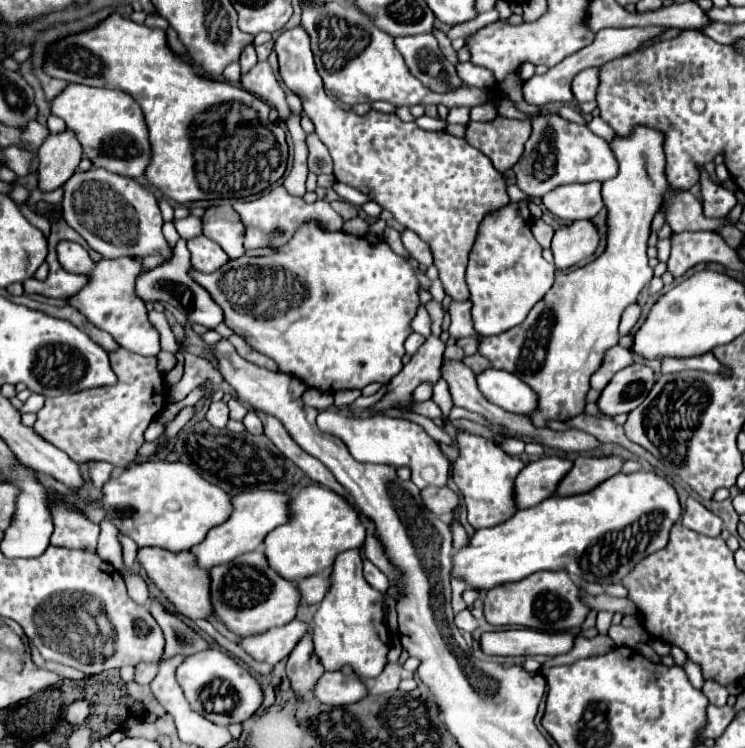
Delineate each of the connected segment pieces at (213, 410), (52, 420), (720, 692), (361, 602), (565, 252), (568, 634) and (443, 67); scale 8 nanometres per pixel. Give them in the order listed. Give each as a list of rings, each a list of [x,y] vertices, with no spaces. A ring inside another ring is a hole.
[[[212,401],[210,409],[206,413],[206,419],[208,419],[208,423],[212,427],[218,427],[218,429],[226,427],[226,423],[228,423],[228,407],[226,407],[226,403],[224,401],[216,401],[216,403]]]
[[[118,347],[116,351],[110,351],[110,359],[114,359],[112,371],[118,377],[116,385],[84,389],[62,397],[46,397],[44,407],[38,411],[34,431],[54,447],[68,453],[78,465],[108,461],[124,469],[134,461],[142,447],[144,431],[154,415],[166,407],[168,387],[158,369],[158,357],[144,357]]]
[[[706,681],[702,693],[708,697],[708,701],[712,705],[718,705],[718,707],[726,705],[726,701],[728,701],[728,691],[724,687],[720,687],[718,683],[714,683],[714,681]]]
[[[344,551],[342,555],[338,555],[336,563],[334,563],[334,573],[332,573],[332,587],[326,595],[326,599],[320,603],[320,609],[314,615],[314,623],[312,623],[312,641],[314,641],[314,653],[320,661],[320,665],[324,667],[324,671],[338,671],[344,665],[350,665],[352,671],[362,677],[378,677],[382,673],[382,669],[386,667],[388,659],[388,651],[390,651],[390,633],[388,627],[384,623],[384,595],[374,591],[364,575],[362,575],[362,559],[360,559],[360,551]]]
[[[574,221],[568,227],[562,227],[554,233],[552,239],[552,253],[556,269],[568,269],[590,255],[600,245],[598,229],[592,221]]]
[[[510,629],[484,633],[480,647],[486,655],[548,655],[556,657],[574,647],[576,635],[572,631],[544,633],[534,629]]]
[[[434,33],[396,37],[394,43],[406,59],[410,73],[420,79],[428,89],[436,93],[446,93],[462,85],[462,81],[458,81],[454,65],[438,49]]]

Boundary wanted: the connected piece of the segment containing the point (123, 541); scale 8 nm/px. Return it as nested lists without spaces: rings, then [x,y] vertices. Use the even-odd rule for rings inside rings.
[[[118,535],[118,541],[122,545],[122,553],[124,553],[124,563],[126,567],[132,567],[132,569],[138,569],[138,563],[136,563],[136,553],[138,553],[138,547],[126,537],[126,535]]]

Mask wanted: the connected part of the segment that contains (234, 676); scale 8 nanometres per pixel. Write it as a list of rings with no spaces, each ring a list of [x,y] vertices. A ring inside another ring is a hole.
[[[210,649],[210,651],[202,651],[202,653],[198,653],[198,655],[186,657],[184,663],[178,667],[176,675],[178,675],[178,683],[180,683],[180,687],[184,689],[184,695],[186,695],[188,703],[190,703],[190,707],[192,707],[198,715],[206,717],[208,721],[212,721],[212,723],[216,723],[216,725],[228,727],[230,723],[242,723],[242,721],[250,719],[250,715],[254,715],[254,711],[262,705],[262,689],[260,689],[258,679],[256,679],[248,669],[240,667],[240,665],[238,665],[228,653],[224,653],[224,651]],[[214,679],[226,681],[230,687],[234,687],[234,691],[236,691],[236,695],[238,695],[238,703],[236,703],[236,707],[234,707],[234,711],[232,711],[230,715],[218,715],[218,713],[214,713],[214,711],[206,711],[206,709],[204,709],[204,703],[202,703],[202,699],[200,699],[200,693],[202,693],[204,687],[210,685]]]

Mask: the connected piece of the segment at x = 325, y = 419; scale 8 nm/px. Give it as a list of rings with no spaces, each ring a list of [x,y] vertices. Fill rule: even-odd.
[[[320,411],[318,413],[318,427],[326,433],[342,437],[348,445],[348,451],[354,459],[362,463],[386,463],[394,467],[410,467],[412,481],[424,487],[444,487],[448,481],[448,459],[440,451],[438,443],[416,423],[404,417],[386,417],[386,415],[370,415],[370,417],[346,417],[336,411]]]

